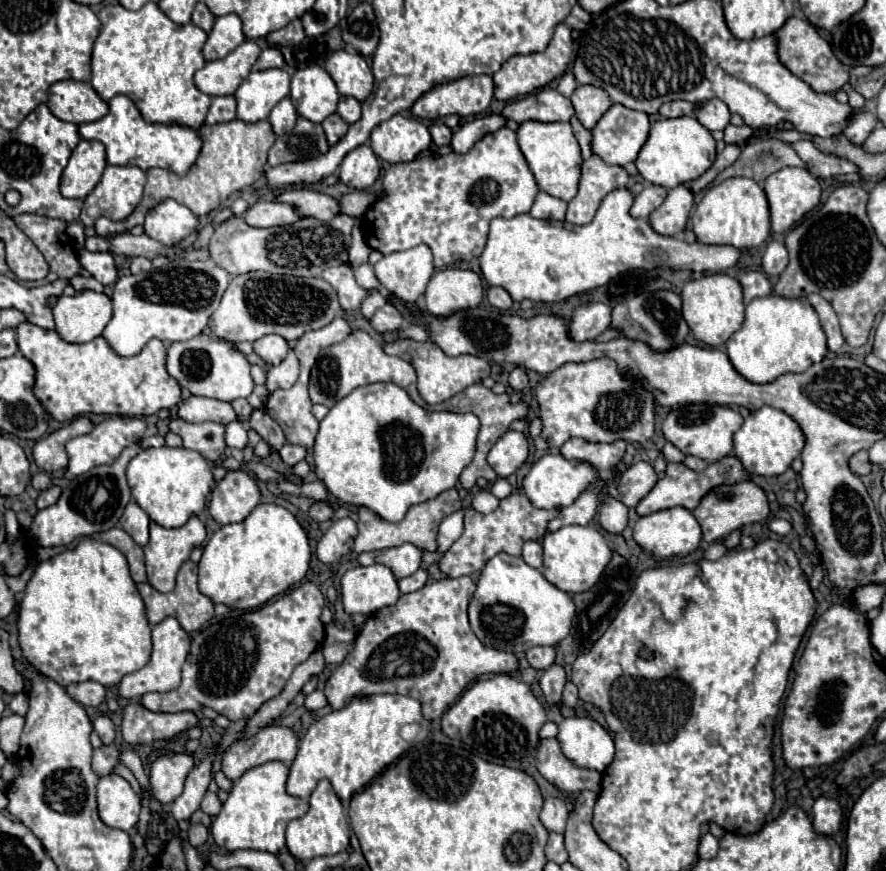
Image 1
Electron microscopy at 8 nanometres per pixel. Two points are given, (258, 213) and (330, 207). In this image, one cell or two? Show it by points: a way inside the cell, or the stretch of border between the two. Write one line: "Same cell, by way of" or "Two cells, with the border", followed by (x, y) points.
Two cells, with the border (272, 198), (276, 203), (292, 204), (292, 207), (295, 208), (295, 212), (299, 214), (299, 218)

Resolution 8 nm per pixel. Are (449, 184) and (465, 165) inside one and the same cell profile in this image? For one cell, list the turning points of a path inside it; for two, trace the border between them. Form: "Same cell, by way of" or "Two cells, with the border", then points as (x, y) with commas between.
Same cell, by way of (448, 180)

